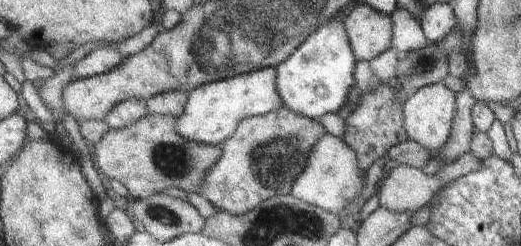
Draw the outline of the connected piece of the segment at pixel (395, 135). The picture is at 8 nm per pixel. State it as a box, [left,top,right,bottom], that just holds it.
[344,83,410,172]

